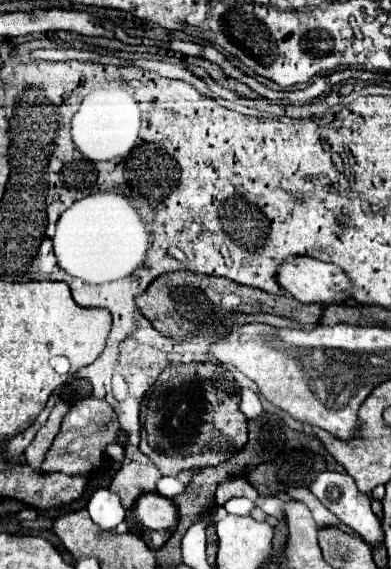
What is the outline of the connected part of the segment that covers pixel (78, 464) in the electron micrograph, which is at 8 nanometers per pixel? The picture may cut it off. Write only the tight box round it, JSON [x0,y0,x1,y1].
[42,397,120,477]

